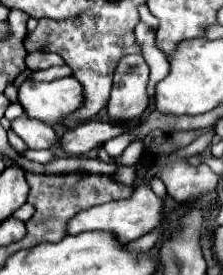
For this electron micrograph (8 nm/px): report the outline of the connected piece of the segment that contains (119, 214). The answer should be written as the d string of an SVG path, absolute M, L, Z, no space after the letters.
M139 184L133 192L133 196L129 200L119 200L119 202L107 202L101 206L93 206L87 208L79 214L75 214L69 222L67 222L67 234L81 234L81 232L95 232L95 230L103 230L103 232L111 232L113 236L117 236L119 242L127 244L131 240L141 238L143 234L151 232L153 228L157 228L161 224L163 218L163 202L159 196L153 194L153 190L147 184Z

